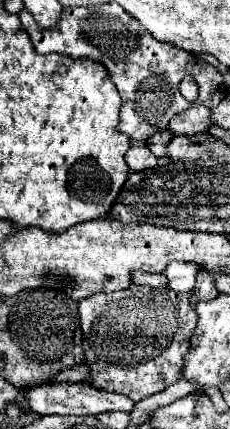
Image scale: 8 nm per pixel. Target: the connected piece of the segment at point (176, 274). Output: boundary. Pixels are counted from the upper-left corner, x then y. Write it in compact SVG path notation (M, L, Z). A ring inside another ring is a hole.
M172 261L172 265L168 265L168 269L166 269L168 287L174 291L192 291L198 271L200 271L200 267L194 263Z

